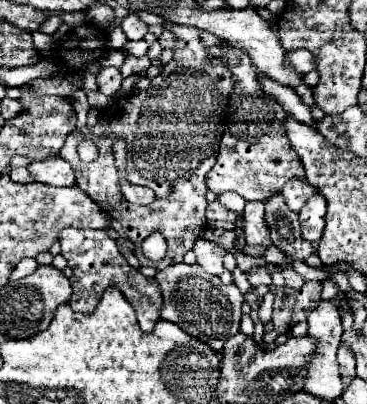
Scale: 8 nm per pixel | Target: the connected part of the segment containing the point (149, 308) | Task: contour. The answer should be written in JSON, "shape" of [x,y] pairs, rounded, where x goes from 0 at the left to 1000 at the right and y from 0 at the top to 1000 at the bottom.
{"shape":[[[174,564],[169,569],[169,634],[185,644],[185,658],[202,668],[191,683],[202,728],[191,738],[191,757],[213,772],[245,772],[272,748],[283,718],[294,708],[311,708],[332,718],[343,743],[360,752],[360,762],[376,777],[381,812],[392,822],[409,822],[420,812],[420,797],[431,792],[431,767],[441,752],[436,708],[425,693],[387,683],[371,663],[360,663],[338,634],[322,624],[316,599],[278,569],[226,569],[210,564]]]}

